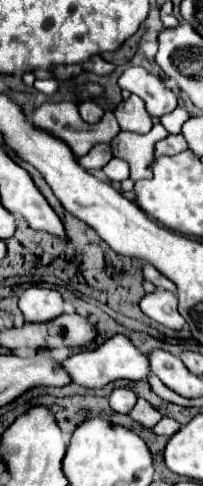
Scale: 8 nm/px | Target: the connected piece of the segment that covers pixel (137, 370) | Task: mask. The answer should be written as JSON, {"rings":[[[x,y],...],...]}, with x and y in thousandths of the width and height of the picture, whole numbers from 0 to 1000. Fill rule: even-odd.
{"rings":[[[562,689],[552,698],[512,702],[483,718],[424,718],[394,726],[365,726],[355,735],[315,739],[296,755],[335,767],[355,788],[433,800],[502,800],[542,784],[571,780],[631,780],[631,784],[680,784],[729,772],[729,743],[719,730],[690,726],[611,689]]]}

